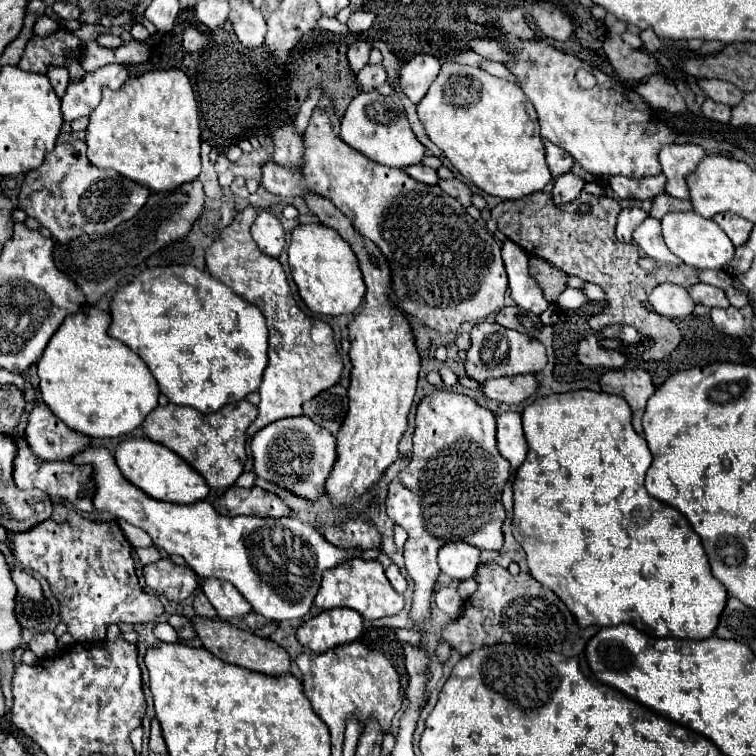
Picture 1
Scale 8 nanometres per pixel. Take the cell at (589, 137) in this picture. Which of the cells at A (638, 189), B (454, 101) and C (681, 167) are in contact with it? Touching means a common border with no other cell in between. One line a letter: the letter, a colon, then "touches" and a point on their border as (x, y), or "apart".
A: touches (632, 177)
B: touches (534, 109)
C: touches (658, 155)

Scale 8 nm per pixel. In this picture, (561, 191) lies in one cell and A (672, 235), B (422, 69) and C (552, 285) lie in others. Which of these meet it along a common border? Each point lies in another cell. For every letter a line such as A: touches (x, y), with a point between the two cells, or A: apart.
A: apart
B: apart
C: apart

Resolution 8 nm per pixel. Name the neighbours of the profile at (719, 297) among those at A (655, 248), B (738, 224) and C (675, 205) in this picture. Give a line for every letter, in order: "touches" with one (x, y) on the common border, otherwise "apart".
A: apart
B: apart
C: apart

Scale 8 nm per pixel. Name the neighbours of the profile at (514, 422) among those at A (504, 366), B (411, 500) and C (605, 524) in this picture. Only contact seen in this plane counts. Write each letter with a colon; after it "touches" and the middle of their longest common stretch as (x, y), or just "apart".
A: apart
B: touches (498, 450)
C: touches (526, 444)

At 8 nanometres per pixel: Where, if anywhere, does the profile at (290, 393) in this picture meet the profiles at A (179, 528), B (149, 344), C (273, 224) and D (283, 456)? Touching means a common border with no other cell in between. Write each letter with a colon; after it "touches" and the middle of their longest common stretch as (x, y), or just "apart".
A: apart
B: touches (256, 307)
C: touches (256, 242)
D: touches (276, 420)

